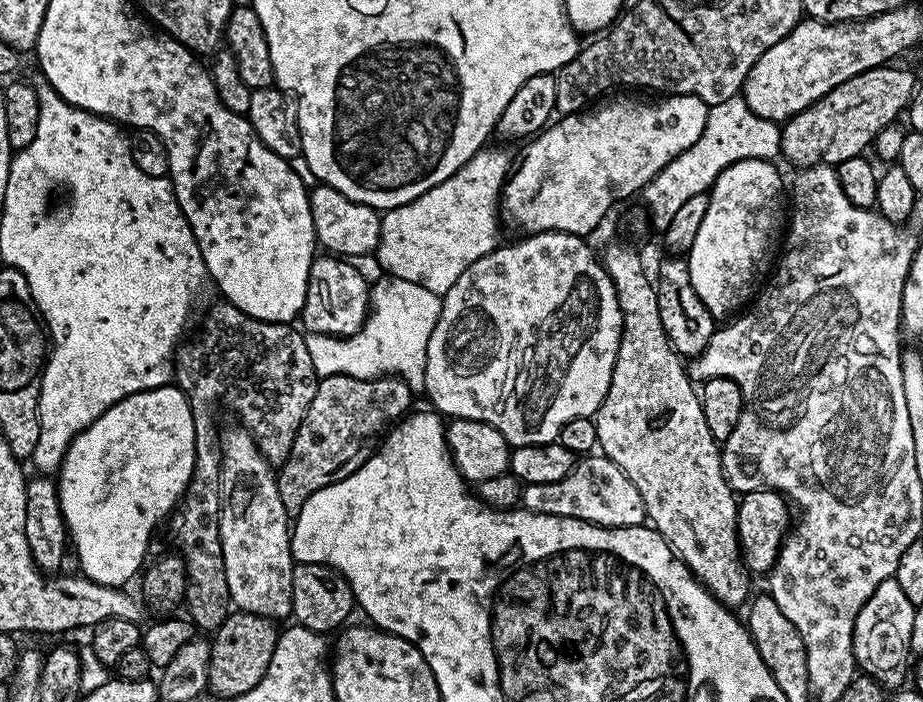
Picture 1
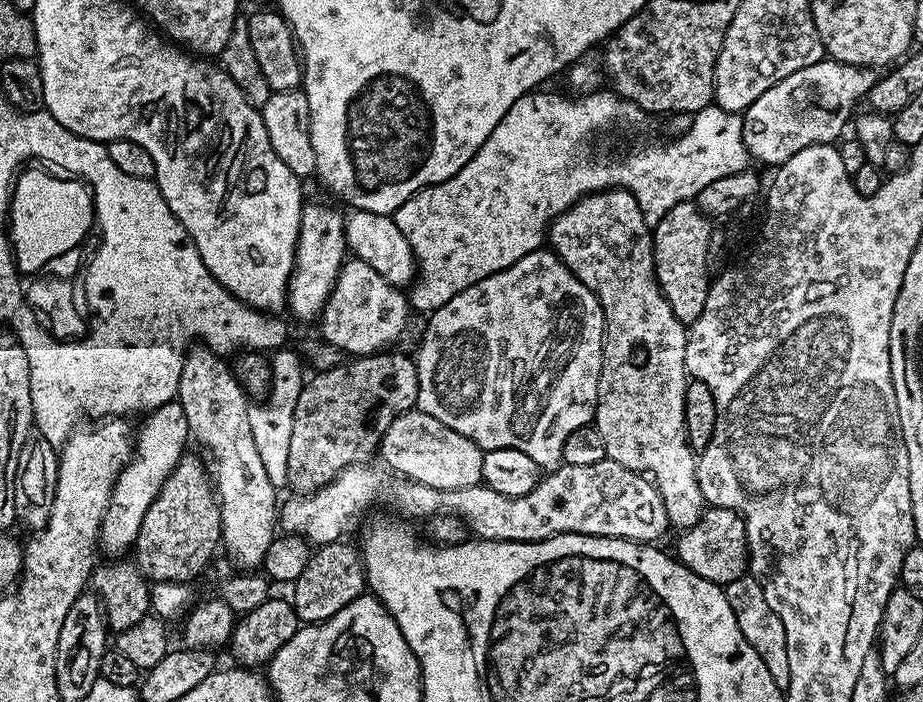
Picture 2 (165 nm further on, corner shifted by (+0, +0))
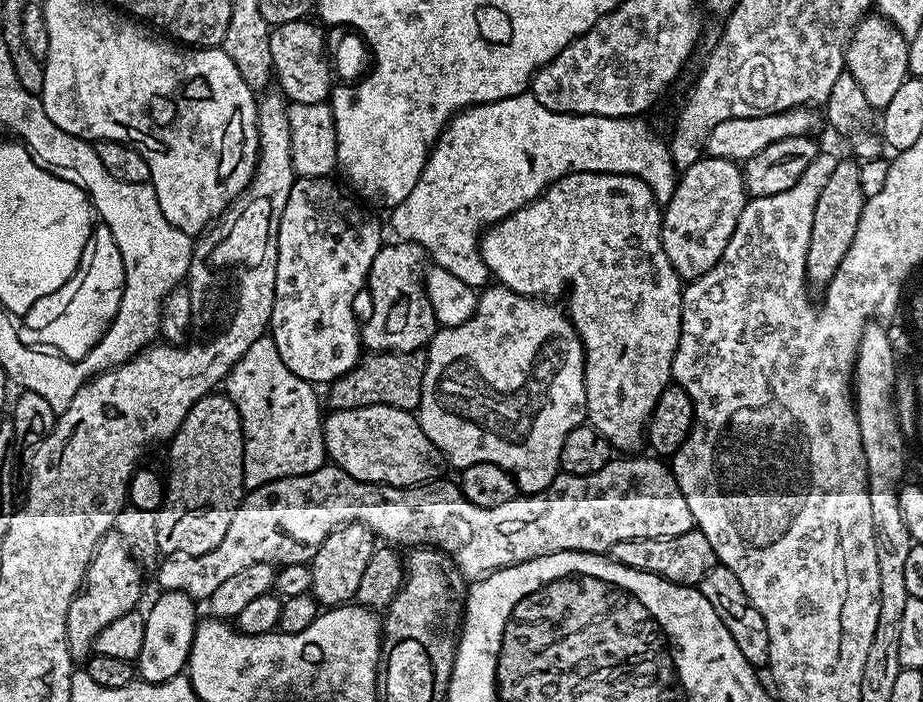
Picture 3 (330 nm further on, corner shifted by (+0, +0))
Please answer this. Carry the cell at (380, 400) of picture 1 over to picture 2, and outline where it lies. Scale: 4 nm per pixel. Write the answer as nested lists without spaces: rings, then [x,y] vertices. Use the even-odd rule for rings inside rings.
[[[385,350],[376,352],[373,356],[357,356],[355,358],[345,359],[339,364],[335,364],[332,368],[325,368],[315,373],[316,377],[309,379],[303,390],[298,394],[298,406],[294,406],[294,431],[290,433],[290,458],[288,459],[288,483],[289,489],[296,494],[307,494],[316,492],[322,486],[326,486],[335,476],[342,474],[342,470],[346,470],[355,464],[368,464],[371,456],[377,455],[382,438],[386,434],[386,430],[390,430],[390,422],[394,422],[394,418],[398,418],[403,412],[410,412],[416,408],[416,395],[418,394],[418,370],[416,369],[415,359],[411,355],[408,356],[404,352],[396,352],[397,350]]]

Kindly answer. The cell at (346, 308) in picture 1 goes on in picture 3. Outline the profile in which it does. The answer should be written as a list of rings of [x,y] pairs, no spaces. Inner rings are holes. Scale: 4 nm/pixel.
[[[411,240],[395,243],[385,243],[378,254],[374,254],[374,262],[370,266],[366,296],[372,299],[372,313],[369,314],[368,321],[363,321],[360,330],[363,347],[369,353],[418,352],[432,341],[438,331],[434,310],[430,306],[424,285],[424,248]]]

